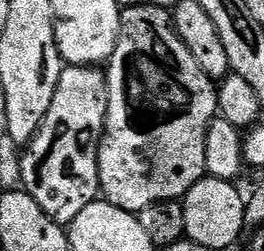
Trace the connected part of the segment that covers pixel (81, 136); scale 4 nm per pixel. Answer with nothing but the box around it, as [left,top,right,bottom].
[19,65,106,228]

